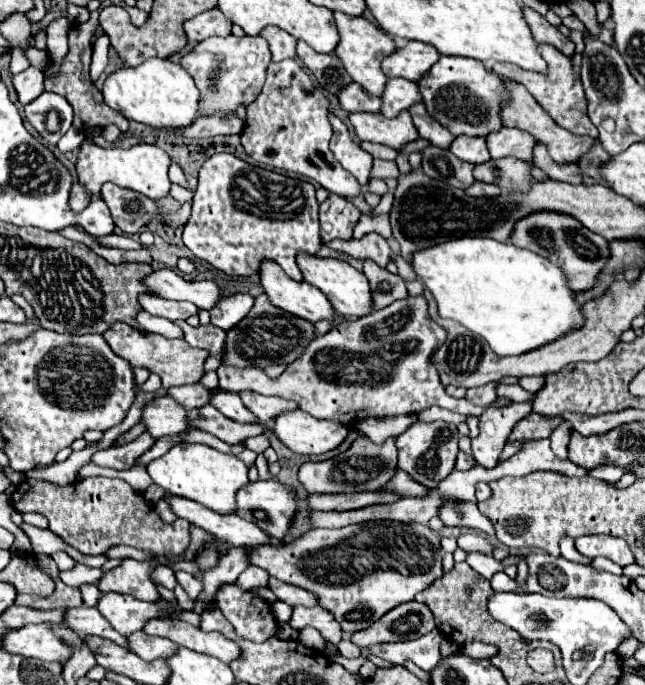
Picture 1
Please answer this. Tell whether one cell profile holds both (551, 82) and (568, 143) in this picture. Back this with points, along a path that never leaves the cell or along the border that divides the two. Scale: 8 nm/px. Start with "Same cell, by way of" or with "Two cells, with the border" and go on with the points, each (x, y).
Two cells, with the border (505, 80), (516, 81), (516, 83), (526, 87), (530, 95), (538, 101), (542, 109), (560, 127), (567, 129), (570, 133), (588, 136), (595, 140)

